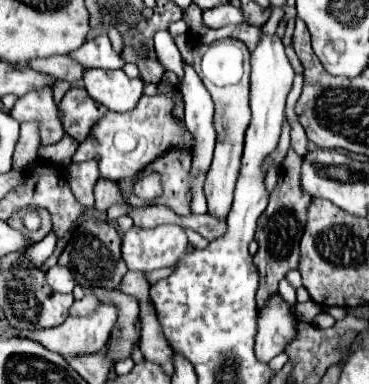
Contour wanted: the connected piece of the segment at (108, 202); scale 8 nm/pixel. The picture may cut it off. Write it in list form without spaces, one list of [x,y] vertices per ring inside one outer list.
[[[98,178],[96,186],[94,186],[94,198],[96,198],[94,208],[98,212],[106,212],[114,204],[128,204],[126,198],[122,196],[120,188],[118,188],[118,182],[106,180],[106,178]]]

